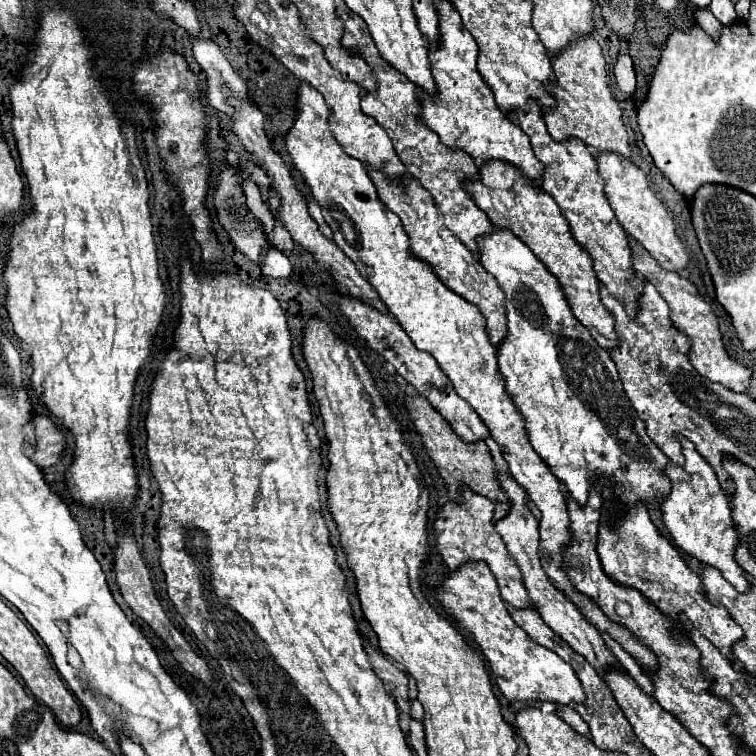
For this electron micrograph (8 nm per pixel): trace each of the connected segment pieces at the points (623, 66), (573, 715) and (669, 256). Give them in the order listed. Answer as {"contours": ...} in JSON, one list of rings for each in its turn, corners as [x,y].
{"contours":[[[[624,51],[618,53],[618,59],[616,59],[616,63],[614,63],[614,75],[616,75],[618,87],[620,87],[624,93],[632,95],[634,89],[636,89],[636,75],[634,75],[632,59],[630,59],[628,53],[624,53]]],[[[556,707],[556,711],[554,711],[564,723],[568,723],[578,735],[582,735],[582,737],[590,737],[590,731],[588,731],[588,725],[582,721],[582,717],[572,709],[572,707]]],[[[600,153],[596,161],[598,161],[598,171],[606,183],[606,197],[624,231],[632,239],[636,239],[636,243],[640,243],[666,271],[686,273],[686,267],[690,265],[690,255],[684,249],[676,233],[676,225],[668,215],[664,203],[650,189],[646,175],[626,157],[620,157],[616,153]]]]}

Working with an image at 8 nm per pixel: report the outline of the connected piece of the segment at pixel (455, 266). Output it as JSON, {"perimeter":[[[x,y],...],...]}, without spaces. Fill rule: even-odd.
{"perimeter":[[[368,169],[368,173],[370,173],[372,181],[376,181],[380,201],[400,217],[400,221],[402,221],[408,237],[410,237],[412,251],[420,259],[424,259],[426,263],[432,265],[432,269],[436,271],[436,275],[440,277],[440,281],[448,289],[452,289],[454,293],[464,297],[468,303],[478,307],[478,311],[486,317],[486,329],[488,329],[488,335],[492,339],[492,345],[498,347],[504,341],[504,335],[508,333],[508,327],[506,327],[504,291],[500,289],[496,279],[482,269],[480,261],[476,261],[476,257],[444,225],[444,221],[438,215],[438,207],[436,207],[434,199],[430,197],[428,191],[424,191],[420,187],[420,183],[414,177],[412,177],[412,193],[404,193],[404,197],[400,197],[400,189],[392,189],[392,185],[384,185],[384,181],[380,181],[380,177],[376,177],[376,173],[372,173],[372,169]]]}

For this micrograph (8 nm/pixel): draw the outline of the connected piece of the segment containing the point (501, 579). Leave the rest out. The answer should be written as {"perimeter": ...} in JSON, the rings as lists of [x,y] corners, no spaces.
{"perimeter":[[[462,491],[462,497],[464,497],[464,503],[448,503],[438,513],[438,521],[434,523],[436,543],[438,543],[438,551],[442,553],[444,563],[448,565],[448,569],[458,569],[466,563],[482,561],[490,567],[492,575],[496,577],[502,599],[508,605],[512,605],[514,609],[526,609],[526,607],[536,609],[534,601],[530,601],[530,597],[528,597],[522,573],[520,573],[514,557],[508,553],[502,537],[494,529],[494,521],[492,521],[494,503],[482,495],[468,493],[468,491]]]}

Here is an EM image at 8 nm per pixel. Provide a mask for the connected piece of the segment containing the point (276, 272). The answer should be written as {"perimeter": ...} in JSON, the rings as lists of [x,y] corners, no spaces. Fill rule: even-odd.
{"perimeter":[[[270,247],[268,255],[264,255],[262,273],[270,275],[270,277],[288,277],[292,273],[292,263],[276,247]]]}

